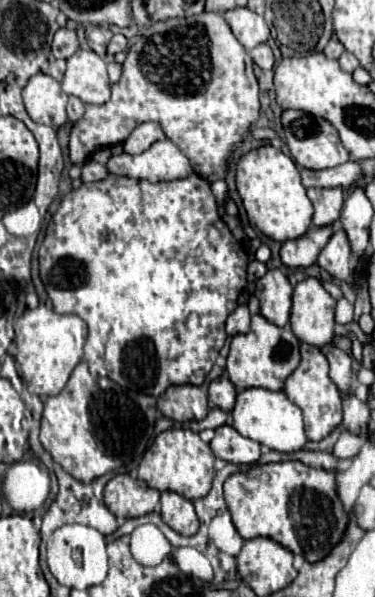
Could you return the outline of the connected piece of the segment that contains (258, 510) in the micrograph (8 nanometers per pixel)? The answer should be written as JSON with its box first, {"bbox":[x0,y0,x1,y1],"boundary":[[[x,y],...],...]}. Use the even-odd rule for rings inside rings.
{"bbox":[224,461,348,561],"boundary":[[[282,461],[282,463],[266,463],[266,465],[254,465],[248,471],[240,471],[230,475],[224,481],[224,499],[232,513],[232,523],[242,535],[242,539],[254,539],[254,537],[270,537],[276,543],[284,545],[292,553],[300,553],[306,557],[306,561],[320,561],[330,553],[330,549],[342,539],[348,515],[342,509],[342,503],[336,495],[336,473],[308,467],[300,461]]]}

